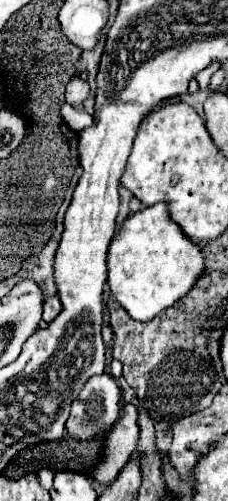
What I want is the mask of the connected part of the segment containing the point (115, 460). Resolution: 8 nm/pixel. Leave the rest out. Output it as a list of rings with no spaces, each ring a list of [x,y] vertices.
[[[125,404],[121,412],[121,420],[117,420],[113,430],[107,434],[105,456],[101,460],[101,466],[97,466],[93,472],[95,480],[113,482],[119,470],[127,464],[131,452],[137,450],[137,438],[139,438],[137,420],[139,420],[137,406]]]

